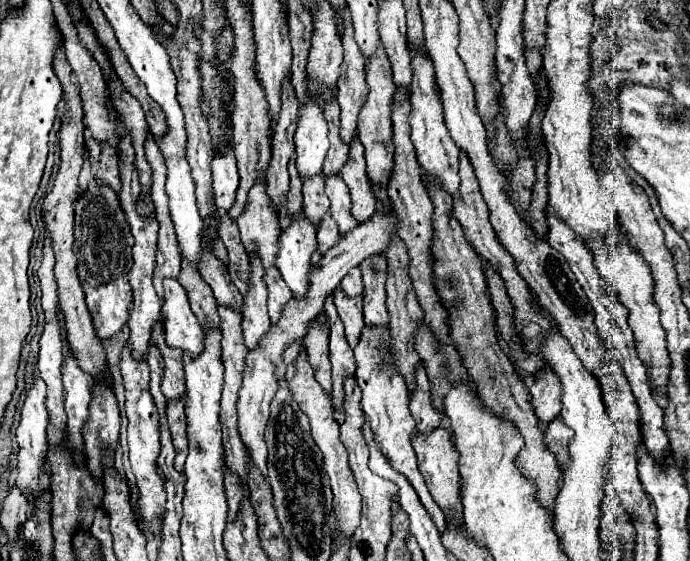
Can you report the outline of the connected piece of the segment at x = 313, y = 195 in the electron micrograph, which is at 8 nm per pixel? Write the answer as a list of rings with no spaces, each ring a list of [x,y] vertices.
[[[317,175],[311,177],[311,181],[303,181],[303,211],[307,219],[319,227],[323,215],[329,211],[329,199],[325,195],[325,177]]]

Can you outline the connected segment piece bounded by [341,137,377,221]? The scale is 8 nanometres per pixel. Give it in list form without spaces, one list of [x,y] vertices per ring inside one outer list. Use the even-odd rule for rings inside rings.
[[[355,137],[351,149],[349,149],[349,161],[341,169],[341,177],[349,187],[351,201],[353,201],[353,217],[357,221],[367,221],[375,209],[377,209],[377,199],[371,191],[371,181],[365,171],[365,155],[363,155],[363,145]]]

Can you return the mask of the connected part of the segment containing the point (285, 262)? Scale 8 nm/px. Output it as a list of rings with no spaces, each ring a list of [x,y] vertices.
[[[295,215],[289,229],[281,233],[281,253],[277,255],[277,269],[293,291],[293,297],[305,299],[309,293],[311,255],[317,249],[315,229],[305,221],[305,215]]]

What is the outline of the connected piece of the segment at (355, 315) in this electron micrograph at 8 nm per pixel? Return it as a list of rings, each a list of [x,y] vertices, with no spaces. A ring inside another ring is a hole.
[[[335,289],[335,307],[337,313],[345,325],[345,335],[349,341],[349,347],[353,349],[359,343],[361,329],[363,329],[363,297],[345,297],[341,289]]]

